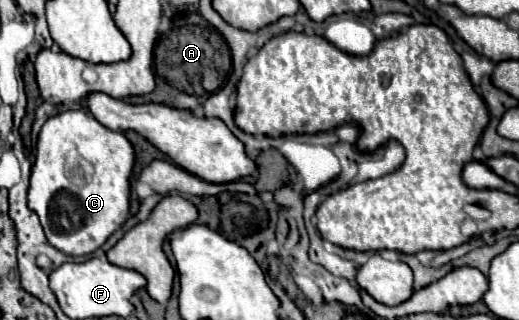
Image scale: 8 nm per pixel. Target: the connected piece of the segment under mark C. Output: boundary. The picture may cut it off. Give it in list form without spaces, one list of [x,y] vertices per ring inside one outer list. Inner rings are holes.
[[[67,110],[63,114],[49,118],[43,124],[39,134],[37,160],[31,172],[31,186],[29,186],[29,208],[39,214],[39,220],[49,244],[69,256],[93,254],[99,246],[103,246],[105,240],[113,232],[117,232],[129,216],[129,192],[131,192],[129,176],[133,170],[133,164],[135,164],[135,150],[131,142],[121,132],[109,130],[103,124],[99,124],[89,112]],[[71,150],[77,150],[81,162],[83,160],[89,162],[91,168],[89,170],[85,168],[77,170],[77,166],[75,170],[69,168],[67,156]]]

